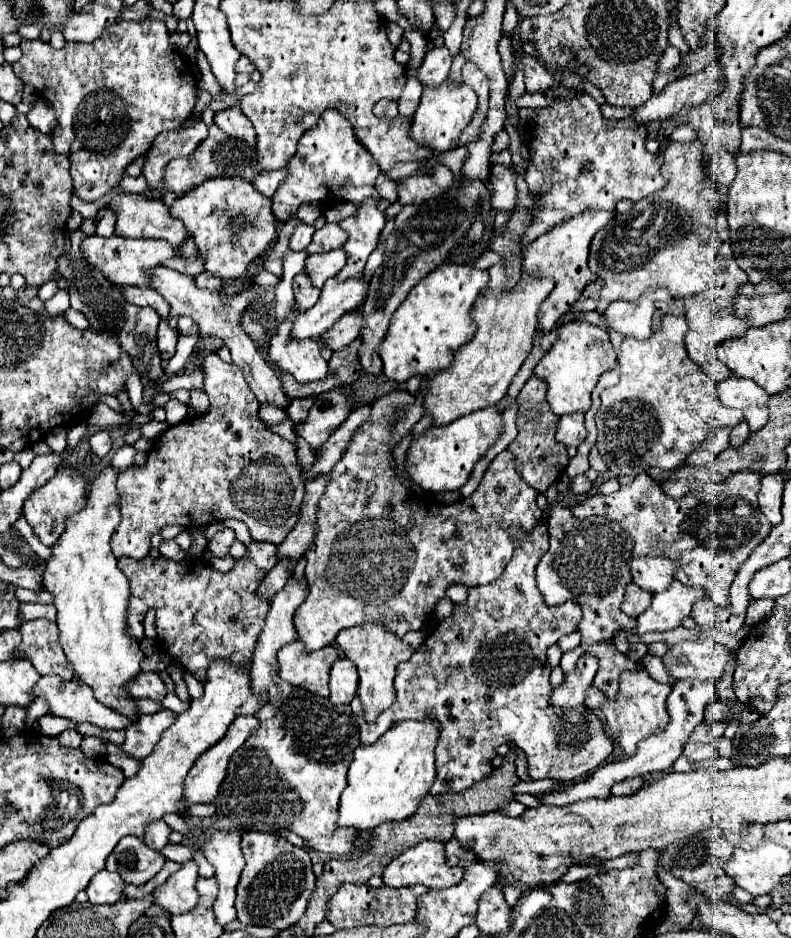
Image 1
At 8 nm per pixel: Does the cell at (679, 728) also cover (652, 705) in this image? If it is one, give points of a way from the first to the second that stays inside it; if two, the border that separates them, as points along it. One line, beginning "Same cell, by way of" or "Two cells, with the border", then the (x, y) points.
Two cells, with the border (629, 757), (637, 750), (640, 741), (654, 736), (657, 732), (665, 729), (666, 725), (669, 725), (670, 714), (668, 713), (666, 703), (672, 686)

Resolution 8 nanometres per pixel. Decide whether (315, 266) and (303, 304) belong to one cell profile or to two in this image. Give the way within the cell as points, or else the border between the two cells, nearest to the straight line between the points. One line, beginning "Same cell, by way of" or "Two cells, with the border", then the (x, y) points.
Two cells, with the border (304, 270), (310, 276), (311, 282), (316, 287), (321, 288)

